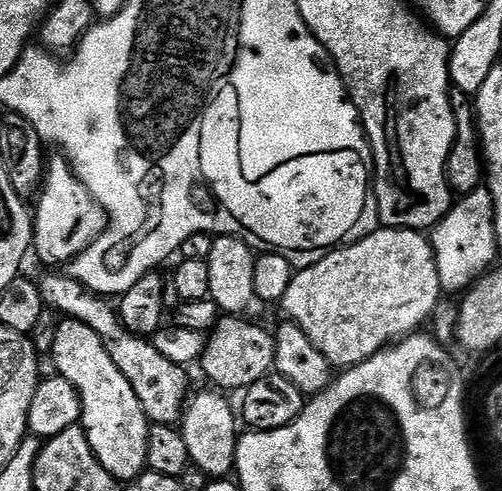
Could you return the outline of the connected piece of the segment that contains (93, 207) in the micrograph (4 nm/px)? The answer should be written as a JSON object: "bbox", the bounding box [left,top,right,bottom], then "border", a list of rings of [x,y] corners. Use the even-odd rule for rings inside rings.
{"bbox":[33,155,108,267],"border":[[[55,155],[55,158],[53,158],[52,161],[50,158],[49,164],[46,166],[45,169],[45,176],[41,182],[41,188],[38,190],[37,193],[37,198],[38,197],[39,202],[36,203],[35,209],[33,205],[33,253],[34,256],[36,255],[39,256],[40,259],[43,260],[45,264],[55,265],[51,267],[66,266],[68,263],[72,261],[72,259],[74,259],[74,257],[84,253],[84,251],[87,250],[87,248],[91,246],[91,244],[93,244],[93,242],[97,240],[97,238],[101,236],[102,233],[107,229],[108,222],[107,213],[104,212],[104,210],[102,209],[101,206],[98,205],[98,203],[96,203],[96,201],[93,199],[93,195],[91,194],[91,192],[86,187],[84,187],[83,184],[81,184],[79,180],[77,180],[77,178],[75,178],[75,173],[74,171],[71,170],[70,164],[68,164],[68,162],[64,160],[62,156]]]}

